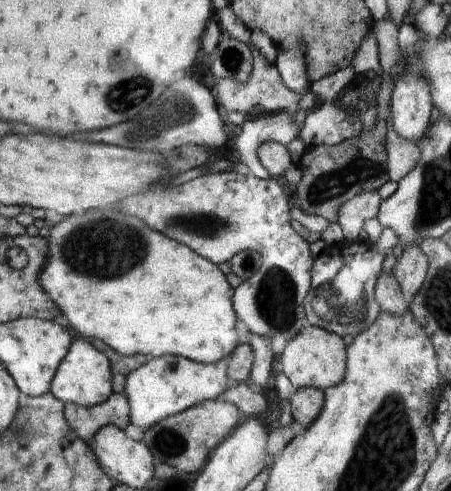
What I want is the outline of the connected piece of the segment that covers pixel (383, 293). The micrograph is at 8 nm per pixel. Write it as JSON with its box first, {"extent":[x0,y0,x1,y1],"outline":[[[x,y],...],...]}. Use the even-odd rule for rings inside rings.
{"extent":[374,270,409,316],"outline":[[[381,270],[374,290],[376,302],[378,302],[381,312],[402,316],[406,310],[409,310],[409,304],[402,297],[400,284],[398,284],[398,280],[394,278],[391,271],[385,272]]]}

